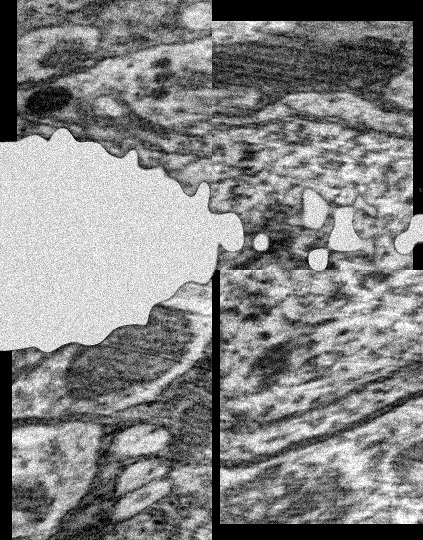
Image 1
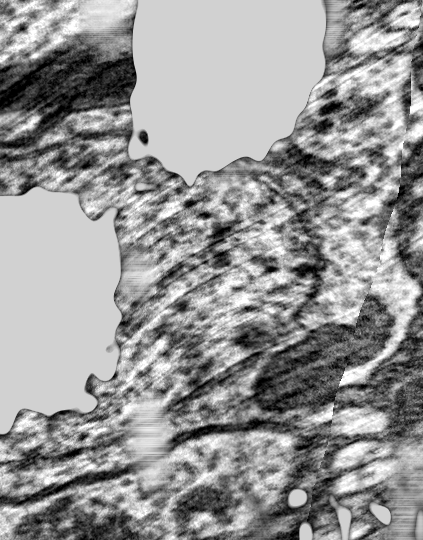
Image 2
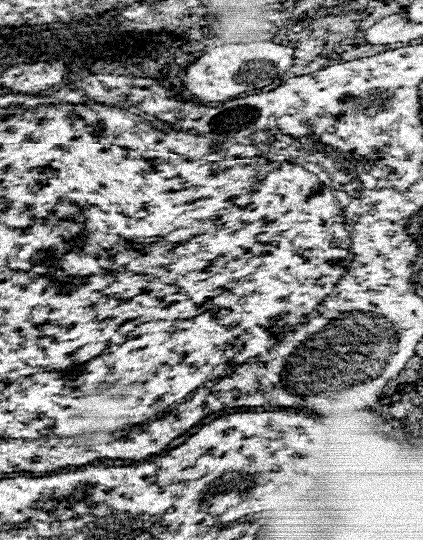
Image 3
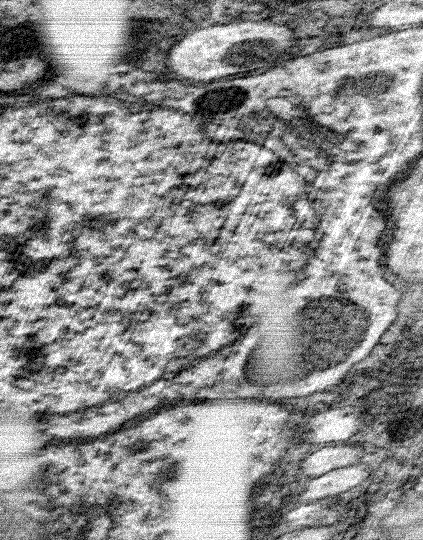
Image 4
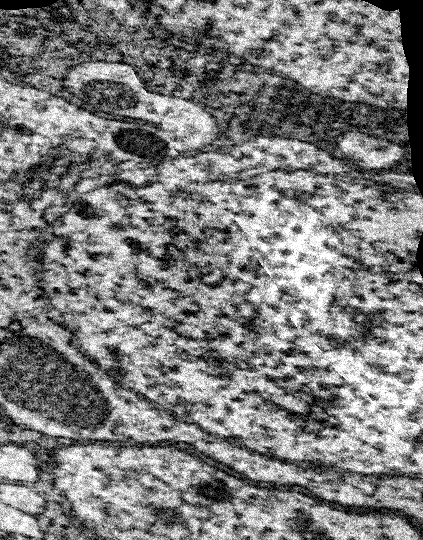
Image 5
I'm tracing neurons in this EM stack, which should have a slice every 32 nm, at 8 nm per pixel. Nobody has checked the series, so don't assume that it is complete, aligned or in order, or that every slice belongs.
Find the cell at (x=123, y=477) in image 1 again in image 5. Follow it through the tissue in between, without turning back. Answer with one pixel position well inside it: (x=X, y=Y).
(x=17, y=496)

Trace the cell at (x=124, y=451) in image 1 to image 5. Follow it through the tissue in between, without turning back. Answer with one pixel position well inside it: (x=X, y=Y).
(x=17, y=464)

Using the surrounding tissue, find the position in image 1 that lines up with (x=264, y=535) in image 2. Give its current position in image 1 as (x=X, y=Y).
(x=74, y=529)

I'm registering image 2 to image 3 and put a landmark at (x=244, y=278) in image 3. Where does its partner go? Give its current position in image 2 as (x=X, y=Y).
(x=203, y=289)

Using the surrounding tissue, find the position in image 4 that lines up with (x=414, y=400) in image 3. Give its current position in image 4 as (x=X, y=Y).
(x=374, y=383)

